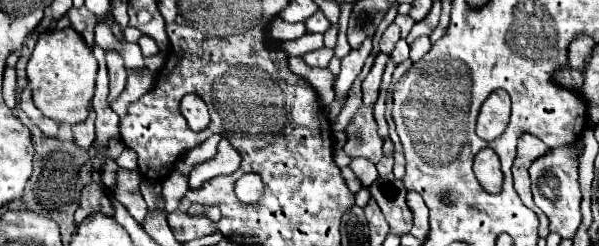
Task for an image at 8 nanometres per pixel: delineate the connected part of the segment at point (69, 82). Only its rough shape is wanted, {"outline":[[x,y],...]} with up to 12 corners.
{"outline":[[73,27],[43,31],[27,63],[37,109],[87,119],[97,59]]}

